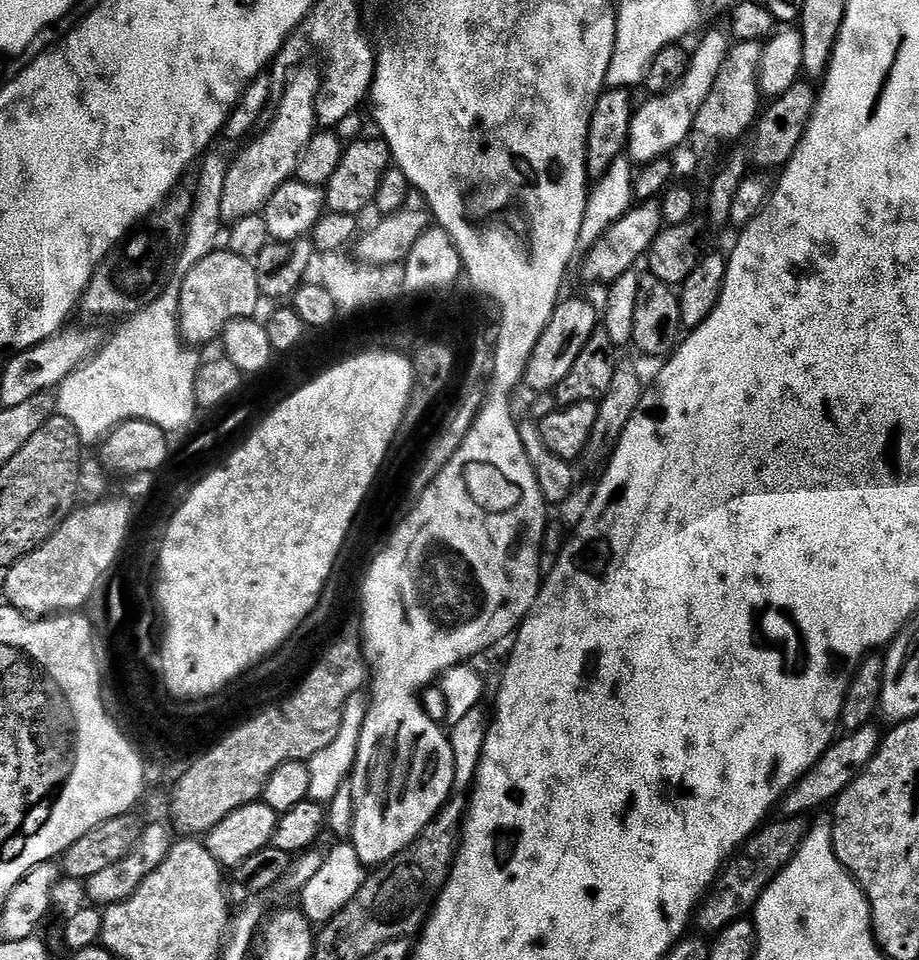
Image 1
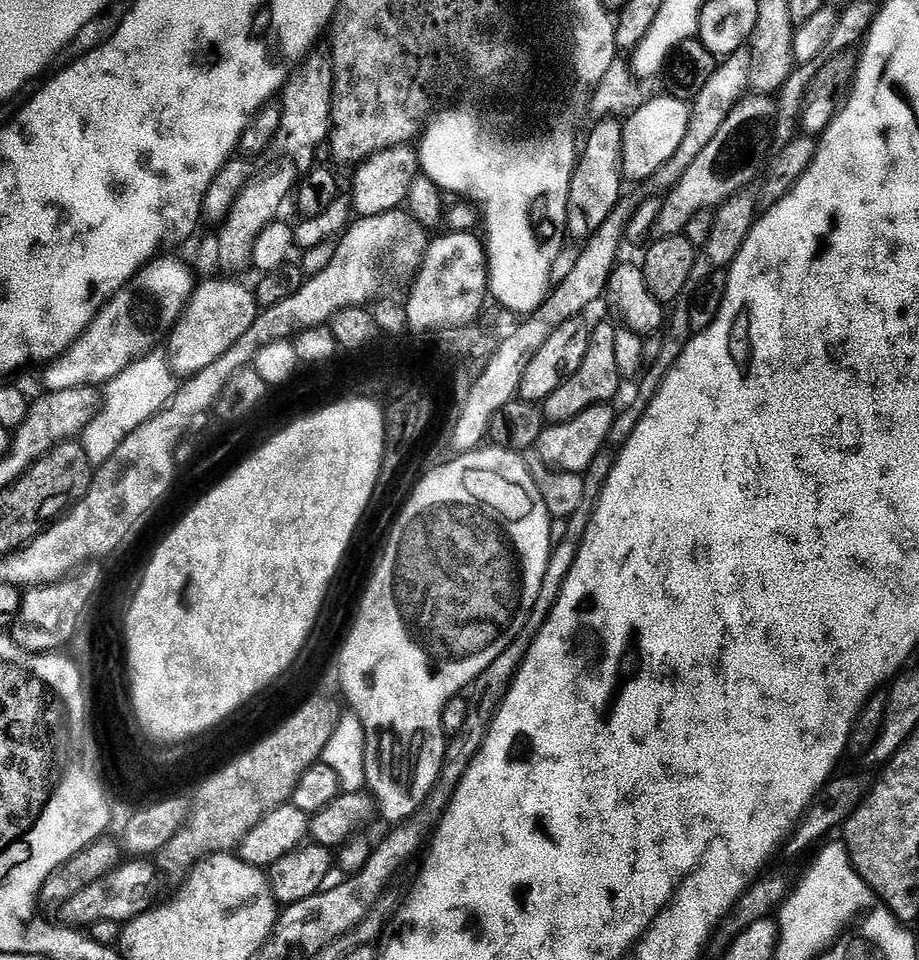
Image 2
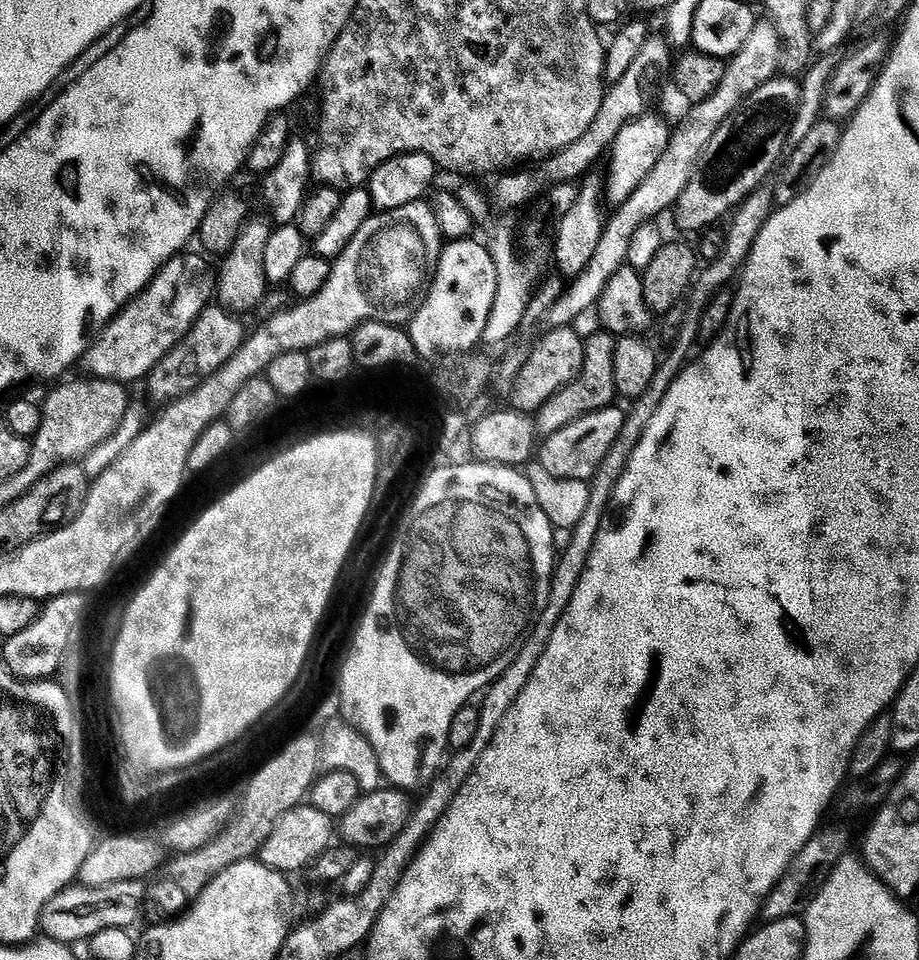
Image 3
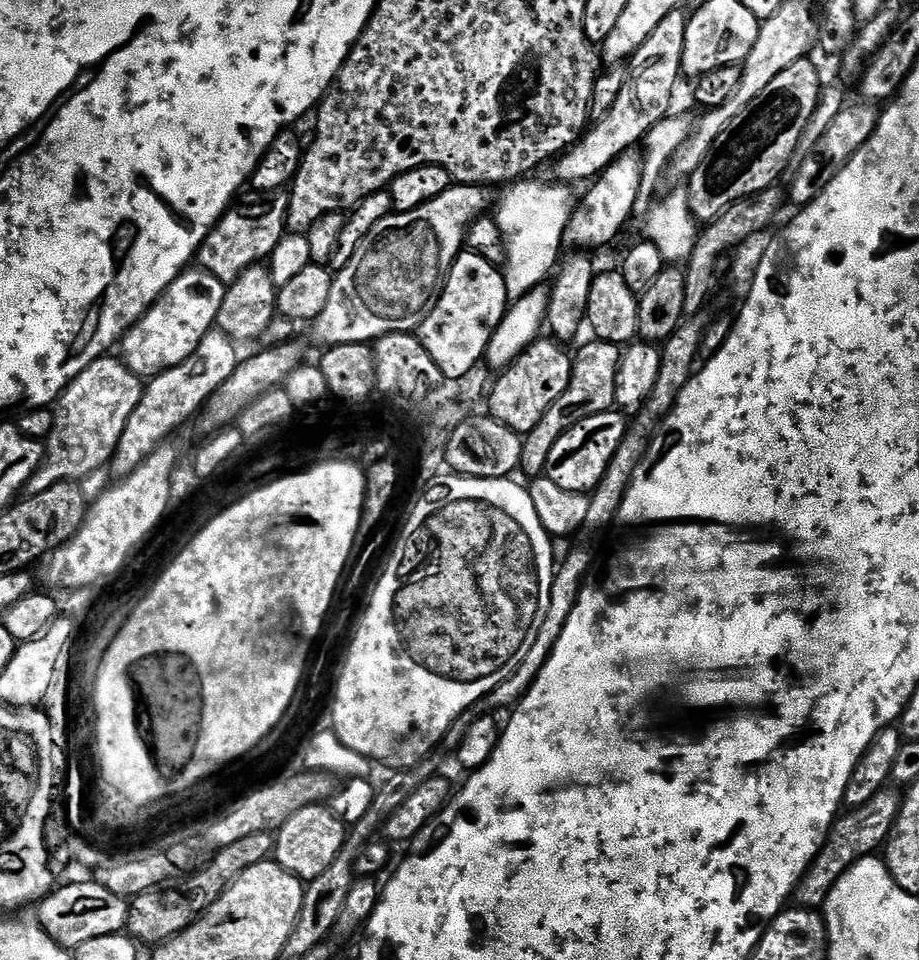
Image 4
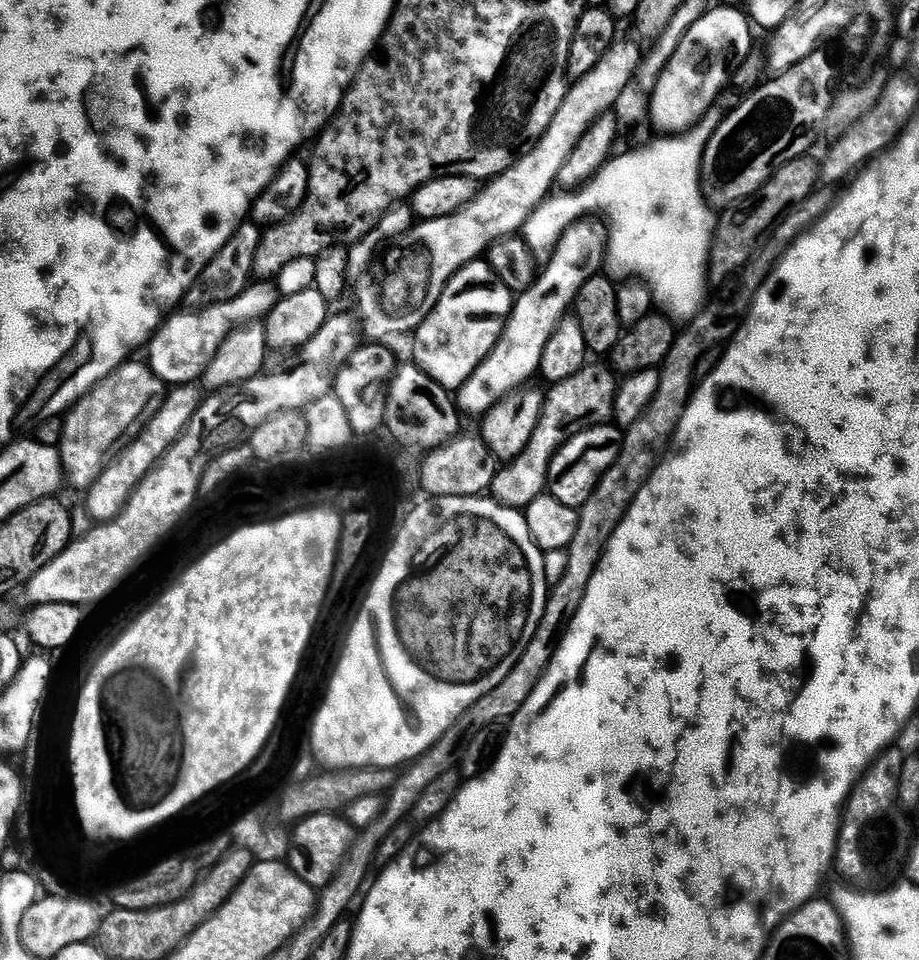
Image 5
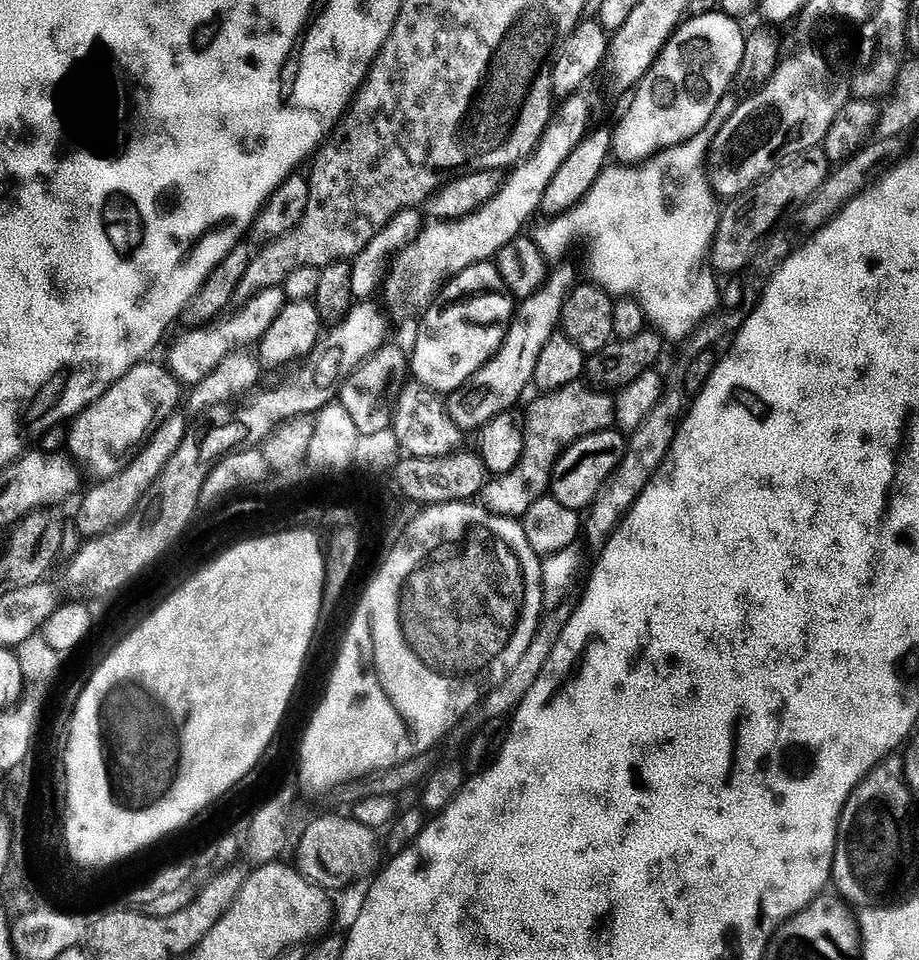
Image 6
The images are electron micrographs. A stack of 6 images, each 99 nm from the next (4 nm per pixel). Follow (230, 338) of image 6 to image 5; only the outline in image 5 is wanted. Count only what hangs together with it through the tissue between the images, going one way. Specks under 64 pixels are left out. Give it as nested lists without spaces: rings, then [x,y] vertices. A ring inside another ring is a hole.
[[[256,282],[245,288],[232,300],[217,300],[205,303],[197,312],[176,310],[161,323],[160,329],[147,345],[147,363],[168,386],[188,386],[198,376],[203,377],[209,364],[219,352],[223,340],[237,326],[255,318],[264,318],[276,308],[278,292],[271,283]]]

